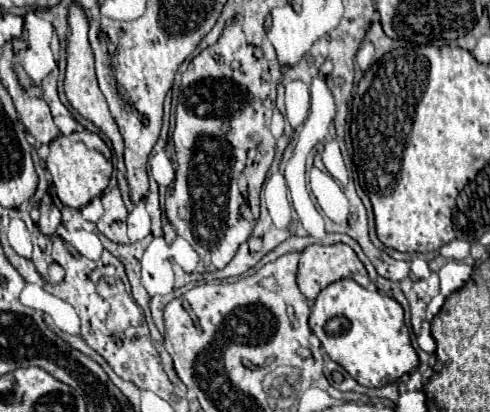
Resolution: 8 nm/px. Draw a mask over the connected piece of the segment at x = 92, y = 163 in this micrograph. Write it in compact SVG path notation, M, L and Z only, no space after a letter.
M76 131L70 135L56 137L50 143L50 155L46 159L46 169L52 173L52 183L54 183L54 189L60 197L60 201L68 207L80 209L80 207L88 205L94 197L102 195L102 191L108 187L108 181L112 175L110 157L112 157L112 153L98 133Z

